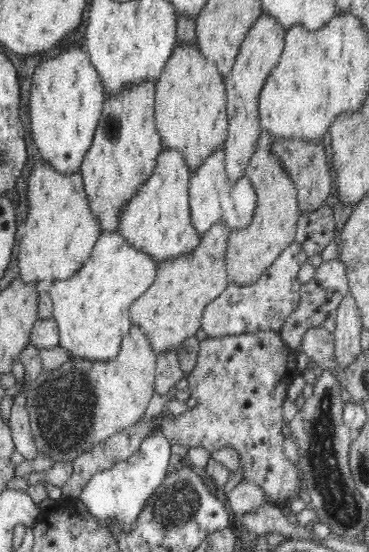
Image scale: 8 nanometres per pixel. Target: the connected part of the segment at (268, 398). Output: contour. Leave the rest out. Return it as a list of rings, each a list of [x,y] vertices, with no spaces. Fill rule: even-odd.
[[[268,330],[266,333],[247,333],[241,335],[225,335],[225,337],[210,337],[199,343],[198,364],[194,371],[187,375],[191,396],[197,399],[197,405],[189,408],[178,417],[167,416],[157,419],[142,418],[136,425],[123,429],[116,436],[107,441],[95,443],[85,453],[73,459],[72,476],[63,485],[61,491],[65,499],[77,499],[85,484],[97,472],[116,467],[119,462],[125,461],[133,455],[139,445],[143,443],[154,430],[159,430],[167,439],[169,445],[179,443],[187,450],[191,447],[205,447],[209,453],[219,451],[221,447],[233,447],[239,454],[239,463],[243,468],[243,480],[250,481],[263,490],[266,500],[277,507],[288,505],[294,498],[299,497],[303,489],[299,470],[286,456],[284,440],[287,428],[283,421],[283,403],[286,400],[286,392],[294,378],[299,376],[296,367],[296,351],[293,351],[279,335],[279,331]]]

